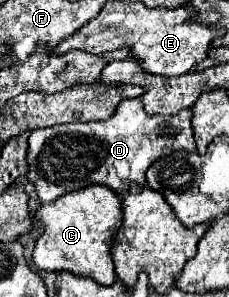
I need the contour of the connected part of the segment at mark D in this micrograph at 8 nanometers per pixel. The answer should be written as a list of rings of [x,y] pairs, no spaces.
[[[139,99],[121,101],[113,117],[93,123],[67,123],[31,131],[27,147],[29,171],[25,179],[35,185],[41,205],[57,197],[85,189],[89,185],[107,185],[117,195],[125,195],[131,183],[145,185],[147,169],[171,151],[195,151],[191,129],[191,111],[175,115],[147,115]]]

